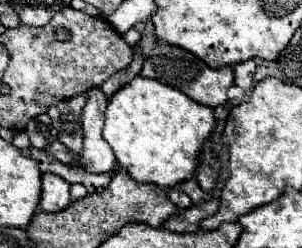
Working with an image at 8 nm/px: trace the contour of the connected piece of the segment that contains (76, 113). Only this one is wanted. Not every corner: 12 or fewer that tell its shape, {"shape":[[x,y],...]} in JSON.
{"shape":[[88,95],[52,105],[46,113],[58,139],[74,153],[82,149],[82,109]]}

